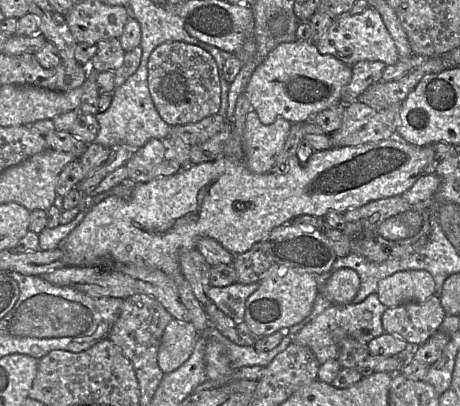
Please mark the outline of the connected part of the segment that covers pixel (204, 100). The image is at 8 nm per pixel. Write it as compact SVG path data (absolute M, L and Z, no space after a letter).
M166 42L152 51L147 67L151 97L161 118L170 126L195 123L219 113L219 70L216 61L206 50L184 42Z

